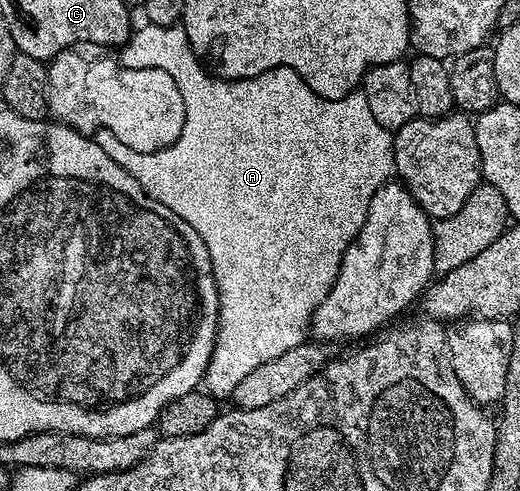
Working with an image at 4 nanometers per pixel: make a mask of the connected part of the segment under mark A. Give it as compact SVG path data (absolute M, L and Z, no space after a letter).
M142 24L139 30L137 27L131 33L126 45L121 47L120 54L124 66L128 69L133 66L162 66L166 74L174 74L174 82L178 82L176 90L184 106L182 126L172 142L162 146L156 144L156 148L152 150L136 150L130 144L126 144L120 136L104 129L97 131L96 141L100 144L100 148L104 148L104 152L108 152L108 156L112 156L112 160L116 160L116 164L120 164L120 168L124 168L134 177L136 184L140 184L140 188L144 188L144 192L148 192L152 200L164 204L164 208L172 208L172 212L176 212L176 216L180 216L180 220L184 220L184 224L190 225L199 234L200 240L204 240L204 248L208 248L218 289L218 335L214 341L214 351L208 360L204 386L214 399L229 399L236 392L236 384L240 384L244 376L260 368L260 364L268 364L268 360L276 360L284 356L284 352L289 352L307 341L310 319L313 318L316 308L320 308L324 296L328 296L340 270L344 252L354 243L354 237L358 235L368 216L368 204L372 196L376 196L379 188L391 181L395 173L394 140L391 131L376 124L376 119L372 117L372 111L368 108L368 100L361 92L345 94L343 98L323 98L322 95L312 92L306 79L295 72L292 66L279 66L255 78L227 80L214 77L205 65L199 62L194 49L188 44L188 34L183 32L181 25Z

